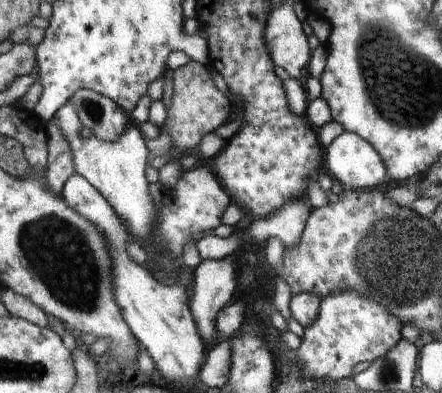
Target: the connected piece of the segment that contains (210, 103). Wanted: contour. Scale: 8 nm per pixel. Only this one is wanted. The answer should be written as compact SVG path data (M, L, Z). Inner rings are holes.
M190 60L172 73L173 97L167 110L164 124L170 125L172 149L181 157L185 151L196 147L206 133L214 132L230 115L230 100L218 89L210 76L210 69L204 64Z

